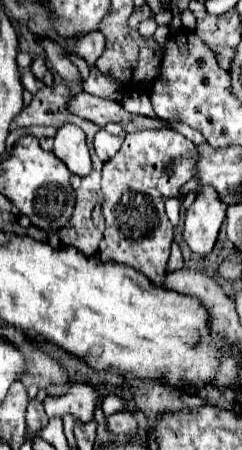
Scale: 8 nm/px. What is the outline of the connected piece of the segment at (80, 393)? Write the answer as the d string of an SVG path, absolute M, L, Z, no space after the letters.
M76 382L76 384L70 388L70 392L66 392L64 396L46 396L44 408L46 408L48 418L52 418L52 416L64 416L66 412L70 412L70 414L74 414L80 422L90 422L90 420L94 418L94 410L96 410L98 400L100 400L100 390L98 390L96 384L92 384L92 382Z

